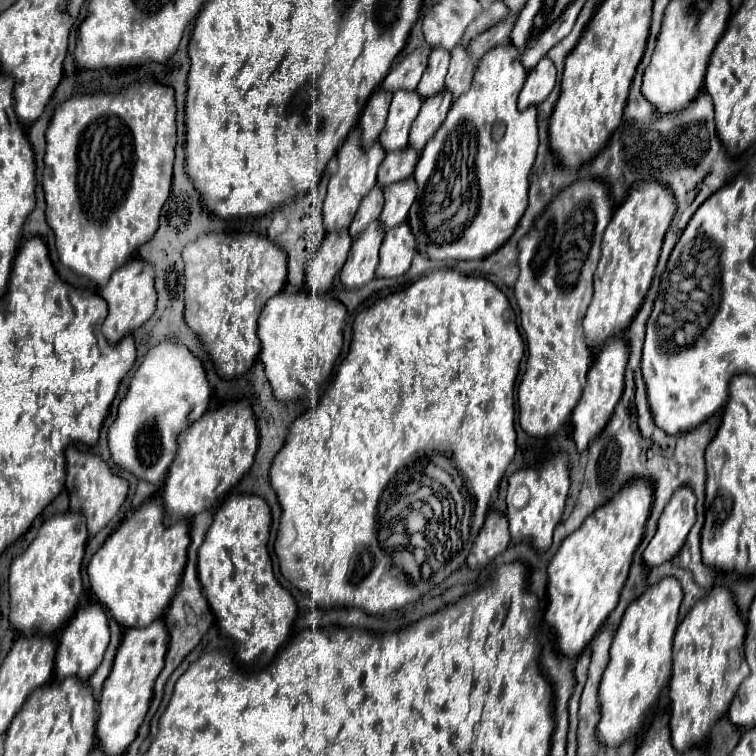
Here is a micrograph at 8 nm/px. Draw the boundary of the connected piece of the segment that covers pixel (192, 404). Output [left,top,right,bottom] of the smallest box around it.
[110,338,210,484]

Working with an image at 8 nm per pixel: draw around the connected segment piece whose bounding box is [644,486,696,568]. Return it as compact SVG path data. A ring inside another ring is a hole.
M682 486L674 492L674 498L666 504L666 510L658 518L658 530L644 550L646 566L654 568L672 560L684 546L688 532L696 522L696 496L690 486Z

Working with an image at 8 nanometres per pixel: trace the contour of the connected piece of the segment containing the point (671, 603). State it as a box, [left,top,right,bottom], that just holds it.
[598,578,682,746]

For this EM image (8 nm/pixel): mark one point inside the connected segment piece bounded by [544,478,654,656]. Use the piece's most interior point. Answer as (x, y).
(590, 568)

